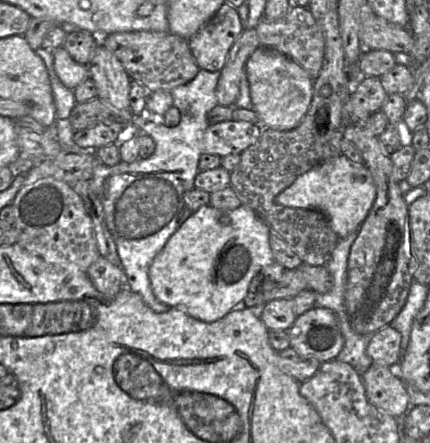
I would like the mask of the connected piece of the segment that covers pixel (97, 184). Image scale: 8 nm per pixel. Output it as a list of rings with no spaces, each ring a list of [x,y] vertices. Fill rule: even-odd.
[[[200,69],[194,79],[171,90],[173,106],[181,113],[177,126],[168,127],[151,117],[140,122],[139,130],[151,136],[156,143],[152,156],[138,158],[132,163],[120,161],[114,166],[106,166],[97,156],[94,160],[91,189],[102,203],[106,225],[125,273],[125,286],[139,294],[157,313],[167,312],[171,307],[155,297],[149,268],[169,238],[193,213],[187,205],[187,194],[195,188],[203,139],[209,127],[207,114],[218,105],[216,87],[220,76],[221,71]]]

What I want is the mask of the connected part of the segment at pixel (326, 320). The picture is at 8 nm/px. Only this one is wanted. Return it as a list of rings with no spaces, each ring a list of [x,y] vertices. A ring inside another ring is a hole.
[[[327,308],[308,310],[296,318],[287,333],[292,349],[321,363],[336,359],[344,345],[337,317]]]

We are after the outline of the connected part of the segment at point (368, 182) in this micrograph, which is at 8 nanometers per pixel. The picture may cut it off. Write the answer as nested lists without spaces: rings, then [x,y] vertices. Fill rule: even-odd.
[[[345,155],[331,158],[298,176],[283,190],[277,201],[286,207],[316,209],[323,212],[340,239],[358,231],[376,198],[372,174],[364,163],[350,161]]]

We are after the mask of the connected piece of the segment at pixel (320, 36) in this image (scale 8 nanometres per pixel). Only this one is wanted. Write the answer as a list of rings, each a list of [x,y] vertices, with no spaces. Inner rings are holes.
[[[293,5],[287,15],[278,21],[269,21],[263,16],[255,29],[260,46],[273,49],[295,60],[313,80],[318,77],[325,56],[325,37],[308,7]]]

